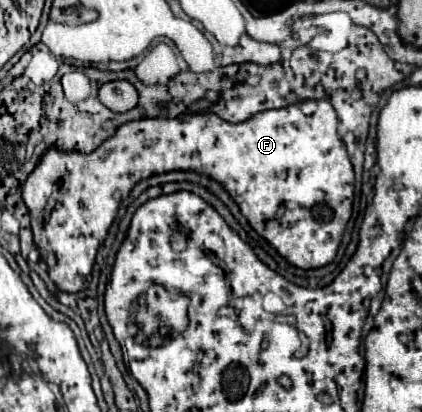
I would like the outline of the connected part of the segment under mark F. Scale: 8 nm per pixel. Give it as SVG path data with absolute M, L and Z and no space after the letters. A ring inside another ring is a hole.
M320 100L314 102L314 106L316 110L312 114L304 114L300 104L278 110L264 110L240 124L230 124L216 114L184 114L174 120L144 118L120 126L116 134L92 154L60 152L50 148L22 188L24 204L32 216L32 226L36 230L36 246L42 254L42 260L48 264L50 280L62 292L76 294L86 290L90 284L90 272L96 260L96 252L102 246L122 202L114 198L114 194L130 194L136 182L172 170L198 172L216 180L240 206L240 212L250 222L250 226L264 240L268 240L276 248L276 252L290 264L302 270L322 268L330 264L336 256L344 228L352 214L354 170L344 142L336 132L338 118L332 104L328 100ZM52 192L58 192L56 210L40 226L38 212Z

